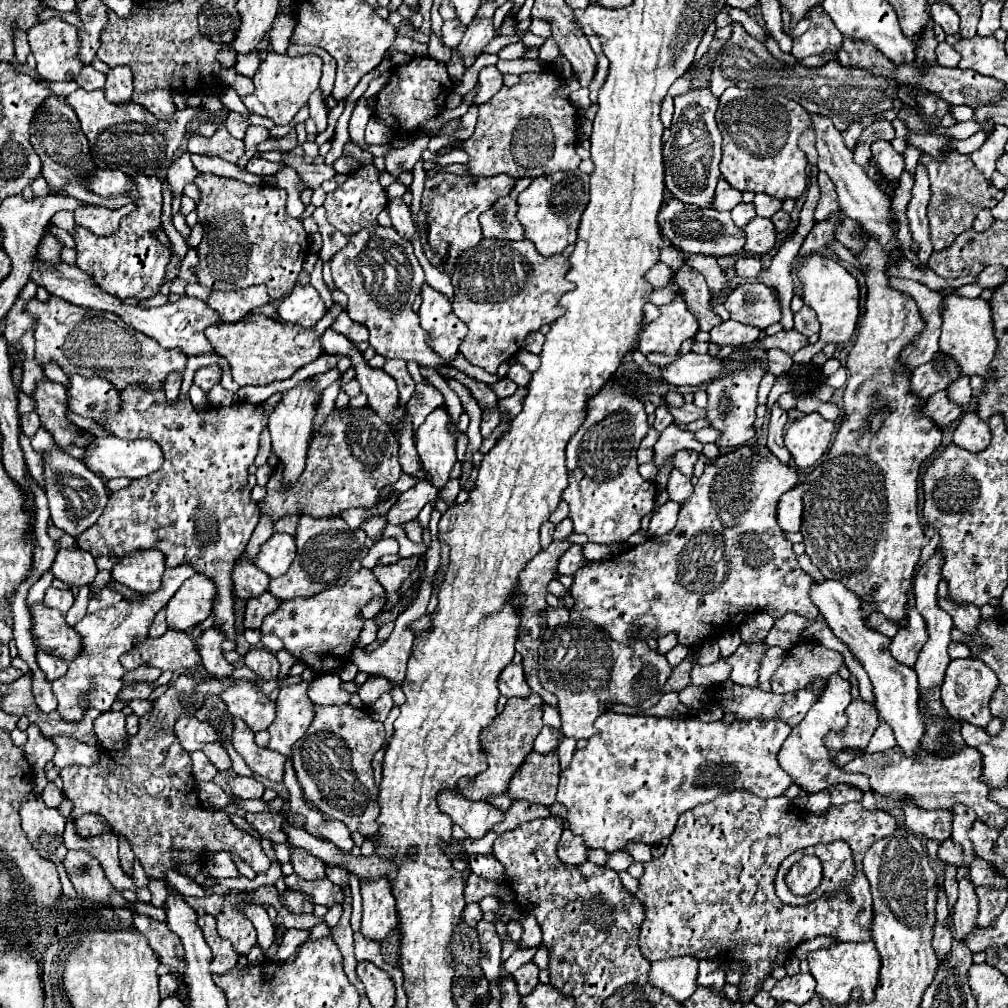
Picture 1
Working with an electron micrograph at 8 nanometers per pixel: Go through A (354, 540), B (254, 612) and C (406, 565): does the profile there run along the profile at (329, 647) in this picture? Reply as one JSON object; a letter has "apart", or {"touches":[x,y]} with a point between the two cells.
{"A":{"touches":[325,589]},"B":{"touches":[269,614]},"C":{"touches":[379,583]}}

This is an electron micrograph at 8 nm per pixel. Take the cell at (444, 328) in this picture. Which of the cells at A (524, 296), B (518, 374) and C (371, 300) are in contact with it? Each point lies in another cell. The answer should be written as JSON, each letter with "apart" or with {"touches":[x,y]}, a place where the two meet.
{"A":{"touches":[462,321]},"B":"apart","C":{"touches":[428,340]}}

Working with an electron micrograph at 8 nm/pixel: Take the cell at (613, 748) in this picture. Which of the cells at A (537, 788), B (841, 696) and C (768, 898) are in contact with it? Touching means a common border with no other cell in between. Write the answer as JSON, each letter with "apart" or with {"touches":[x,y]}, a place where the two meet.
{"A":{"touches":[557,785]},"B":{"touches":[779,762]},"C":{"touches":[719,795]}}

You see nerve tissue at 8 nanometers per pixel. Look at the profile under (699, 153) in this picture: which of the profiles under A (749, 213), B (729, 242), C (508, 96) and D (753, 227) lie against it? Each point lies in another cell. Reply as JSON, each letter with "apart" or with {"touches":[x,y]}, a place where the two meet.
{"A":"apart","B":{"touches":[690,203]},"C":"apart","D":"apart"}

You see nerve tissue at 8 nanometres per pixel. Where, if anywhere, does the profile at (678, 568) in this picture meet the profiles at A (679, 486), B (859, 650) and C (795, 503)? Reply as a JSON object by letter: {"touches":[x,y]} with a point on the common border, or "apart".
{"A":{"touches":[690,496]},"B":{"touches":[811,598]},"C":{"touches":[776,506]}}

